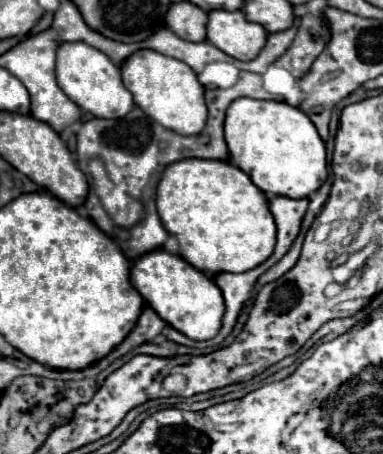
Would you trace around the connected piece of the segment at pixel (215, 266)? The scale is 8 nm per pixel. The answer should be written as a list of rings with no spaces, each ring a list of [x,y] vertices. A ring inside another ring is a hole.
[[[200,158],[172,162],[166,166],[158,184],[156,206],[164,228],[180,242],[180,256],[202,272],[248,272],[260,266],[274,250],[276,224],[268,210],[268,198],[260,188],[254,186],[246,172],[230,162]]]

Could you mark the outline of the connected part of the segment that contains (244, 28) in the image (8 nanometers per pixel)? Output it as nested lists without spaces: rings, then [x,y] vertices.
[[[212,10],[208,14],[208,42],[236,60],[252,60],[264,48],[268,32],[246,20],[242,10]]]

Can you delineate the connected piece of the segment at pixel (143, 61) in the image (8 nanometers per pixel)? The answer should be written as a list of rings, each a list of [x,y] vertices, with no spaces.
[[[138,50],[122,64],[122,82],[132,92],[134,102],[142,112],[164,128],[182,136],[192,136],[200,134],[206,126],[208,110],[204,104],[204,86],[188,64],[168,58],[156,50]]]

